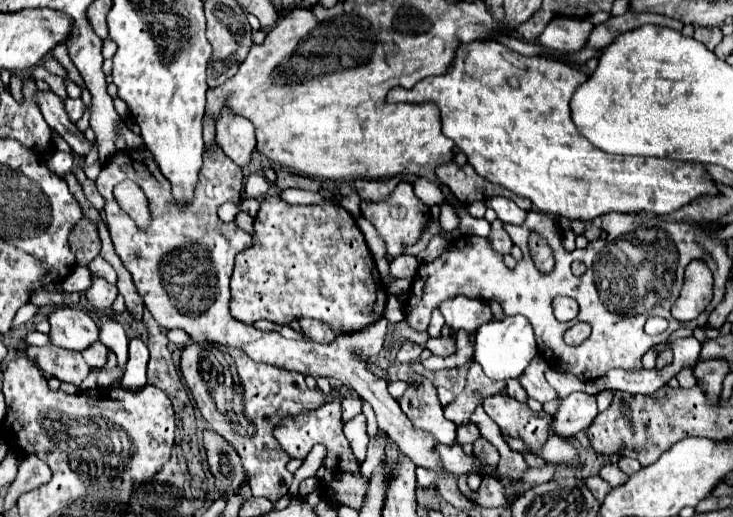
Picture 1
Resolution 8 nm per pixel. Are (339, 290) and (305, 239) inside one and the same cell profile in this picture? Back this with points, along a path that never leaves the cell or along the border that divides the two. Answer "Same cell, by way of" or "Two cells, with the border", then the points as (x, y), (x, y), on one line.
Same cell, by way of (324, 270), (309, 248)

